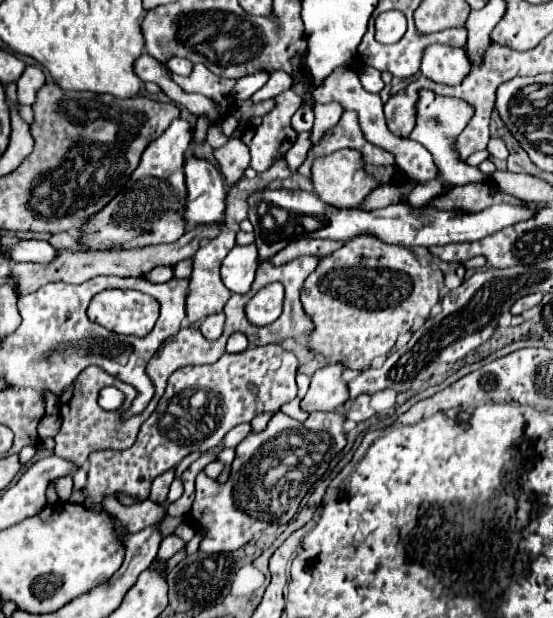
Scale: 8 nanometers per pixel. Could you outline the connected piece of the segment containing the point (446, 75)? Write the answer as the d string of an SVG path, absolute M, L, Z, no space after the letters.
M428 45L428 49L424 49L420 63L420 73L424 77L444 85L456 85L468 71L470 65L464 49L452 45Z

